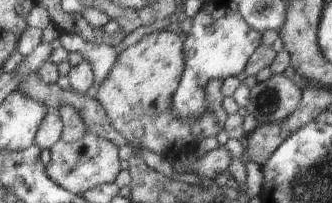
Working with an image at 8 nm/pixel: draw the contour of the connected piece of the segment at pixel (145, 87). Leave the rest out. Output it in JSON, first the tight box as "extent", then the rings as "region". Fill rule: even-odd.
{"extent":[95,30,227,155],"region":[[[165,30],[153,32],[119,54],[109,76],[101,82],[95,99],[104,109],[113,129],[138,150],[161,155],[165,150],[171,150],[177,140],[197,144],[199,140],[216,137],[226,124],[227,115],[222,108],[225,82],[212,79],[205,92],[206,104],[201,108],[204,113],[198,119],[182,121],[174,115],[172,98],[183,72],[184,53],[179,36]]]}

